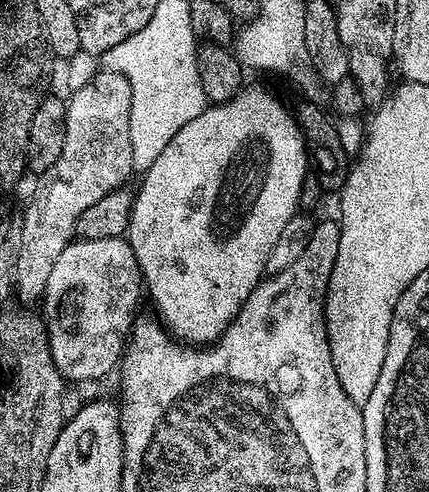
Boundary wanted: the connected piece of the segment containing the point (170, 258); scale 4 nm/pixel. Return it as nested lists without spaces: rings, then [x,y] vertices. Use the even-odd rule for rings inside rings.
[[[242,87],[237,95],[222,104],[209,104],[201,111],[199,118],[191,118],[167,146],[163,146],[163,154],[151,162],[151,166],[144,169],[141,185],[135,188],[133,205],[131,206],[131,218],[129,219],[129,231],[127,239],[131,250],[137,259],[137,266],[141,271],[144,291],[153,299],[153,304],[157,307],[156,315],[162,325],[178,341],[189,346],[208,346],[221,337],[227,330],[227,326],[239,314],[243,302],[257,289],[263,277],[266,275],[267,254],[271,254],[275,242],[279,238],[283,226],[291,222],[293,216],[298,215],[299,194],[303,183],[303,178],[311,168],[311,156],[305,153],[307,141],[301,134],[301,126],[297,123],[296,115],[285,109],[285,104],[273,92],[268,92],[265,88]]]

